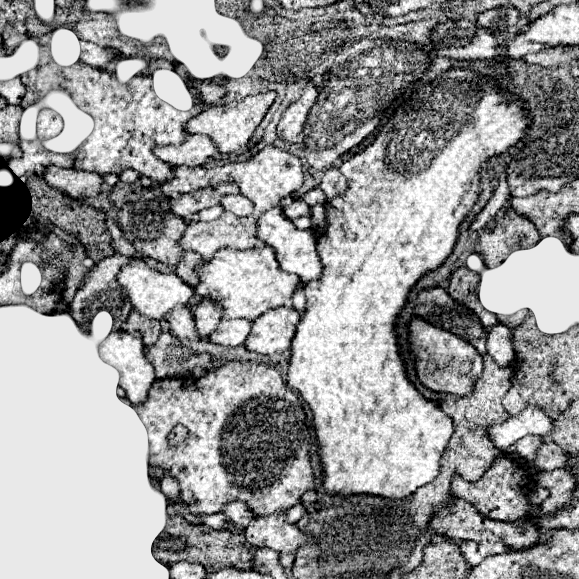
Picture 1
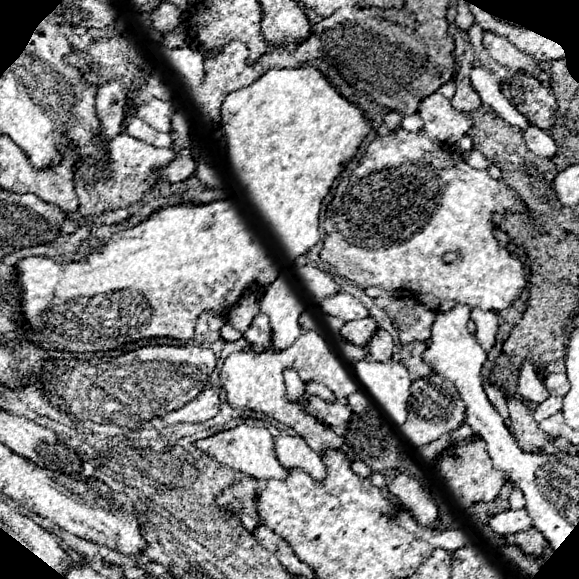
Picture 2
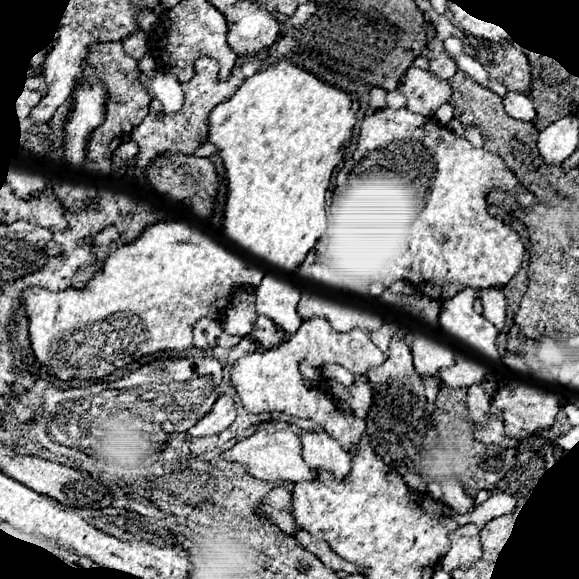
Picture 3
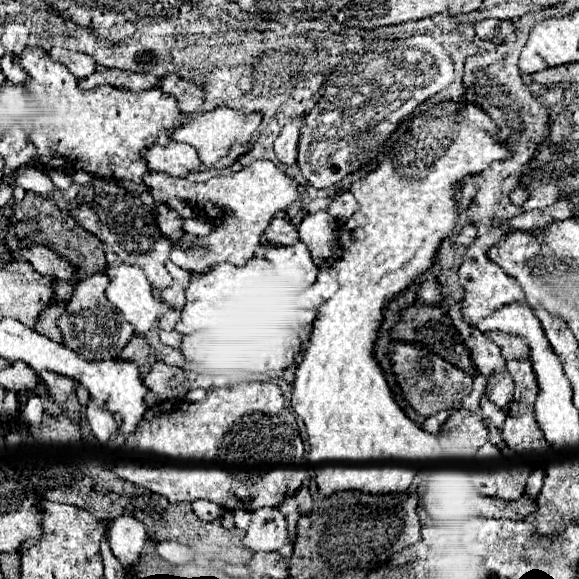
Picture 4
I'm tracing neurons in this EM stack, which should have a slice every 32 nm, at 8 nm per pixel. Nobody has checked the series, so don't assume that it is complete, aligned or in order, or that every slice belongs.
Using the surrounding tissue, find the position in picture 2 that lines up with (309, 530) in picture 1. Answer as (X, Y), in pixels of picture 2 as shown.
(407, 101)

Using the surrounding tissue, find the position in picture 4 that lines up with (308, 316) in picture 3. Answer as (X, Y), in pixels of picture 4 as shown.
(257, 262)

